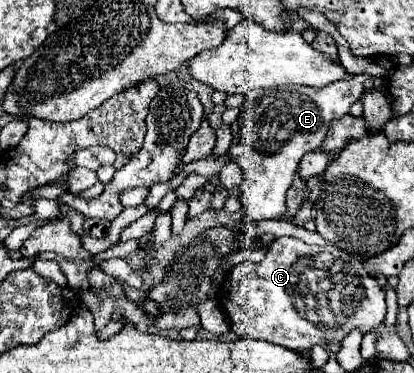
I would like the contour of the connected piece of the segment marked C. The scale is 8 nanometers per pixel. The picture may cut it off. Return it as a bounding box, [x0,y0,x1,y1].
[220,236,386,354]

